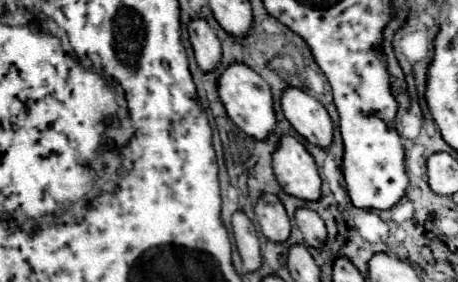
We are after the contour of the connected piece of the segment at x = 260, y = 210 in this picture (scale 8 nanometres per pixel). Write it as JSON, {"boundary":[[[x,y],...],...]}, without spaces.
{"boundary":[[[265,193],[255,205],[255,217],[263,235],[275,243],[285,243],[291,235],[291,223],[279,197]]]}

